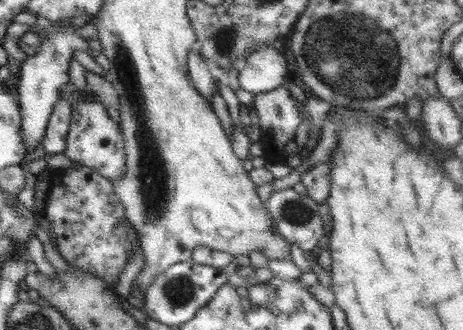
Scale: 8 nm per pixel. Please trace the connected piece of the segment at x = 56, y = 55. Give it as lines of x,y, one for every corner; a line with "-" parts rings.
58,20
53,22
56,26
55,32
45,32
46,38
41,39
37,46
35,55
27,56
25,61
17,64
16,74
19,78
17,84
21,110
20,132
21,138
29,154
35,153
37,146
41,146
40,141
44,140
47,123
53,112
55,103
60,99
60,88
69,83
69,62
73,59
75,50
84,50
89,55
92,52
88,42
83,40
77,33
76,27
70,26
69,29
58,28
67,24
69,20

